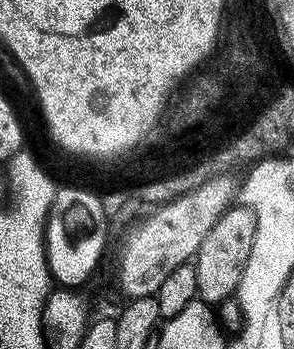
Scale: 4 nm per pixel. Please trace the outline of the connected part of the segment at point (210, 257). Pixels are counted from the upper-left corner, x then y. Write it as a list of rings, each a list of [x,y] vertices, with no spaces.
[[[242,202],[227,208],[221,218],[217,218],[213,230],[205,234],[205,242],[201,242],[193,257],[198,299],[204,304],[218,306],[239,292],[241,274],[245,270],[245,262],[249,262],[249,250],[253,250],[253,238],[257,238],[257,214]]]

